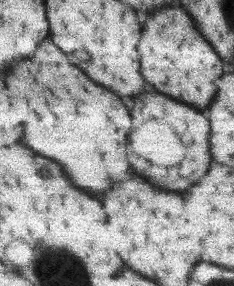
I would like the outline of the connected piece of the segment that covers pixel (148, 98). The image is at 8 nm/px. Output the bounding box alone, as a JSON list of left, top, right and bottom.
[128,93,210,191]

